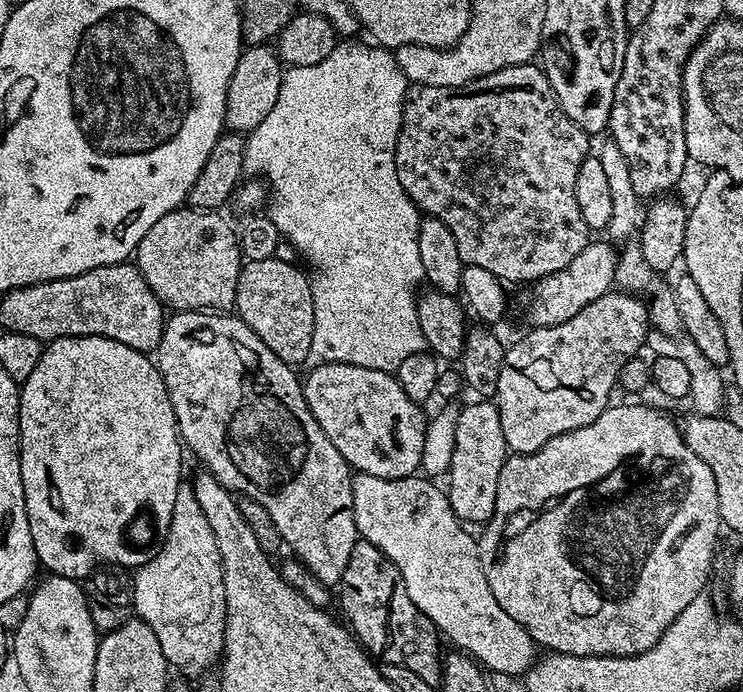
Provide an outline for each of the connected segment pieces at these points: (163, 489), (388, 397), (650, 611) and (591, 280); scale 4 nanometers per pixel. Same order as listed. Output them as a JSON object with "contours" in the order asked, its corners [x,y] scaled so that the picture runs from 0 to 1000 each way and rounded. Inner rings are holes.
{"contours":[[[[90,486],[63,493],[51,529],[27,562],[27,684],[50,811],[58,819],[61,815],[69,831],[104,841],[112,840],[112,832],[121,831],[133,815],[157,815],[159,819],[174,824],[190,821],[194,816],[191,806],[176,803],[162,782],[162,763],[167,763],[167,751],[172,751],[172,746],[178,746],[178,740],[183,740],[183,734],[188,734],[194,723],[199,723],[205,734],[218,737],[226,746],[234,743],[234,720],[245,704],[242,653],[245,655],[245,637],[242,624],[237,620],[237,600],[229,581],[229,569],[223,564],[223,552],[209,525],[195,510],[136,486]]],[[[431,523],[424,529],[427,532],[415,545],[408,545],[409,574],[417,587],[417,598],[423,598],[428,616],[433,616],[433,627],[450,639],[450,650],[455,650],[480,684],[491,682],[521,694],[540,694],[556,686],[567,675],[573,601],[565,597],[567,585],[541,564],[532,542],[475,526]]],[[[834,584],[828,590],[829,585],[822,592],[812,595],[805,604],[799,604],[799,610],[794,610],[794,616],[783,616],[778,621],[763,624],[751,633],[740,633],[740,639],[735,639],[735,645],[729,645],[723,653],[685,658],[674,676],[674,684],[670,685],[669,717],[665,720],[662,746],[650,759],[651,770],[643,775],[646,816],[654,829],[659,858],[665,858],[670,876],[676,876],[676,882],[681,882],[681,887],[686,893],[692,893],[692,899],[703,903],[723,932],[729,931],[735,935],[732,938],[743,942],[760,942],[763,948],[856,948],[861,942],[879,936],[902,905],[902,899],[907,899],[907,893],[913,893],[913,887],[918,887],[918,882],[923,882],[923,876],[929,876],[929,870],[934,870],[934,864],[939,864],[952,851],[948,848],[952,847],[953,831],[958,827],[958,808],[964,803],[964,779],[968,777],[969,769],[972,770],[966,702],[961,697],[961,685],[956,679],[956,673],[950,673],[950,668],[945,668],[945,662],[939,662],[939,656],[934,656],[934,650],[929,650],[929,645],[921,637],[917,614],[908,613],[896,597],[887,595],[883,590],[871,590],[867,584]]],[[[793,350],[783,361],[783,367],[778,367],[778,373],[767,379],[767,384],[756,384],[756,390],[720,406],[721,423],[717,425],[716,441],[711,445],[711,457],[717,462],[715,467],[720,473],[739,474],[762,465],[773,460],[778,448],[794,442],[799,431],[810,431],[810,425],[825,421],[829,408],[832,364],[830,360],[822,358],[825,357],[822,351],[818,353]]]]}

